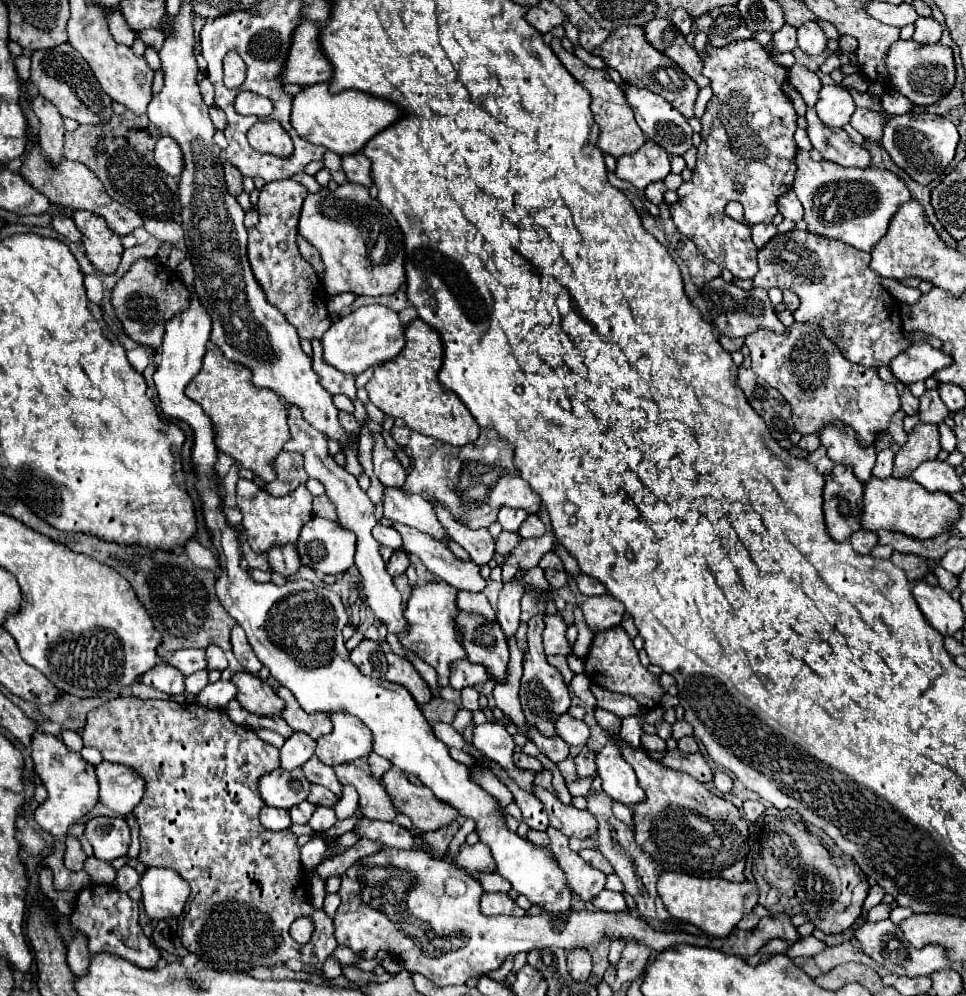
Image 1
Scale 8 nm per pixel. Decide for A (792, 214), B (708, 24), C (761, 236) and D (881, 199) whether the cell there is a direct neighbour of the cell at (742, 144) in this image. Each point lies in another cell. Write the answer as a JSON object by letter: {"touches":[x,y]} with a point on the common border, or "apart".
{"A":{"touches":[779,198]},"B":{"touches":[729,44]},"C":{"touches":[750,233]},"D":{"touches":[795,169]}}

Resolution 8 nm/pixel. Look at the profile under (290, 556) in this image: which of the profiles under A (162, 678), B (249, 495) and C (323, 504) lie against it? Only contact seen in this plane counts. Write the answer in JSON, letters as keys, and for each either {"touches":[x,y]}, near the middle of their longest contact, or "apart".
{"A":"apart","B":{"touches":[281,546]},"C":"apart"}

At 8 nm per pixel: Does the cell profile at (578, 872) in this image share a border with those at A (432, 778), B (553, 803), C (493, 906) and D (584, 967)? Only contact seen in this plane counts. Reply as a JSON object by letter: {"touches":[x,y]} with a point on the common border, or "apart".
{"A":{"touches":[561,868]},"B":{"touches":[559,831]},"C":"apart","D":"apart"}

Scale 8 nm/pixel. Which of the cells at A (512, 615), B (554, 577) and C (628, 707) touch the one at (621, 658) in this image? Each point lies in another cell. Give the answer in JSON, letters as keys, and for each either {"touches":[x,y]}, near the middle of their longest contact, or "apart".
{"A":"apart","B":"apart","C":{"touches":[619,693]}}

